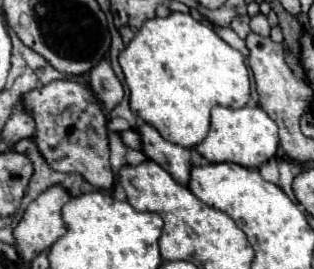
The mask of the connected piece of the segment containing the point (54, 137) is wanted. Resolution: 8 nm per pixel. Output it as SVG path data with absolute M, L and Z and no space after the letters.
M55 80L43 88L27 92L23 96L23 108L31 112L37 122L37 146L53 170L77 172L95 188L113 194L115 178L109 164L105 114L89 84L79 84L73 80Z

